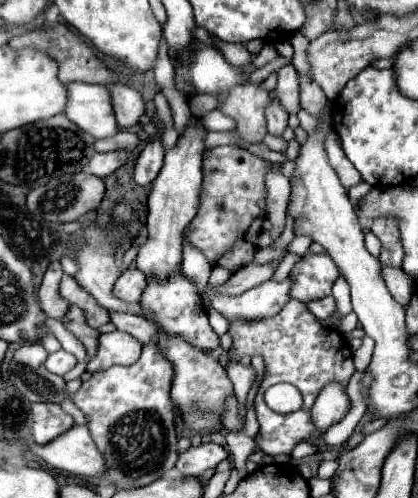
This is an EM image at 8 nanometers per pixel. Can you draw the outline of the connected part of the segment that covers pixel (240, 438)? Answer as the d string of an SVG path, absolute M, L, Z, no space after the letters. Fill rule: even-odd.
M242 426L236 428L236 430L230 430L228 436L228 448L230 448L230 454L234 458L234 468L240 472L240 480L246 478L246 458L250 454L256 452L256 444L254 444L254 438L248 438L242 434Z

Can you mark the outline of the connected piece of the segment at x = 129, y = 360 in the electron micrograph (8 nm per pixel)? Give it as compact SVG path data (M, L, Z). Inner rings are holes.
M110 332L100 336L98 354L88 362L88 372L100 372L110 366L134 364L142 354L142 344L126 332Z

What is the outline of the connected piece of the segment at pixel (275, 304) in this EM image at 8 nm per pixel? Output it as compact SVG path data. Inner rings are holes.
M290 276L284 280L266 280L264 284L258 284L240 296L214 292L210 296L210 304L230 322L234 318L258 320L264 316L278 314L290 300L290 288L292 288Z

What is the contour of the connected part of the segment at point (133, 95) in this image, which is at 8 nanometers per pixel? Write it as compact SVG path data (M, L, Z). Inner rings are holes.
M108 84L110 96L112 96L112 106L114 106L114 116L122 128L130 128L138 124L138 118L144 114L144 102L140 92L134 88L128 88L124 84Z

